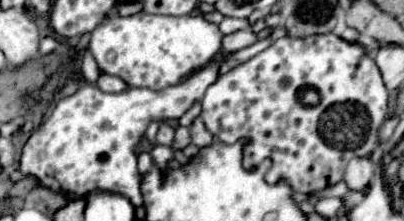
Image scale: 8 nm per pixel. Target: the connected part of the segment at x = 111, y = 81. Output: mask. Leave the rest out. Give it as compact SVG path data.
M101 74L99 80L97 80L97 86L103 90L103 92L125 92L129 86L117 78L117 76L111 76L111 74Z

